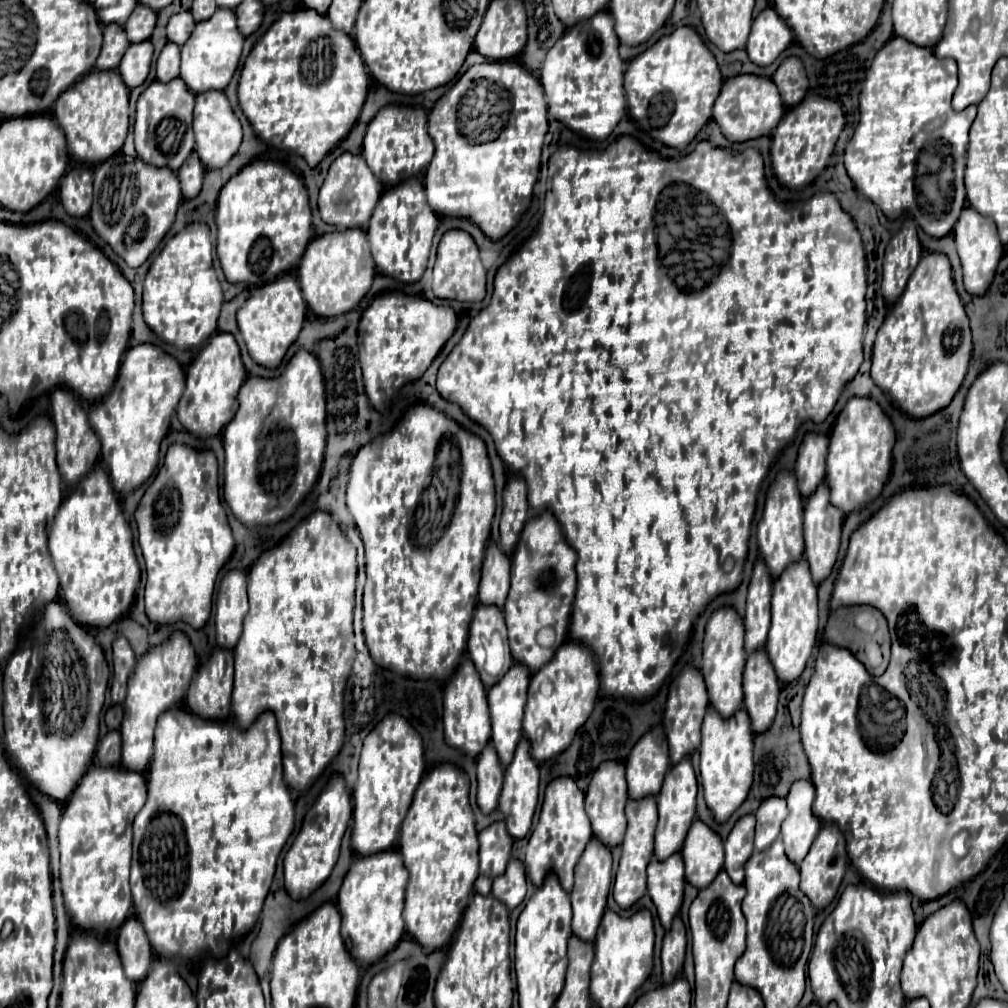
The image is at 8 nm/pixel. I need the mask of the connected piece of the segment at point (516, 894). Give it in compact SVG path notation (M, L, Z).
M510 859L506 873L494 879L492 895L500 899L508 909L514 909L524 901L526 887L528 887L528 879L526 879L524 863L520 859Z

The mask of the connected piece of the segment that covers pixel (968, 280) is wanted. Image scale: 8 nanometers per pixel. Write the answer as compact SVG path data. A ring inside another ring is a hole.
M964 207L960 213L960 219L954 225L954 239L956 239L958 255L962 261L966 291L972 295L982 295L988 289L988 285L994 277L998 259L1002 257L1002 251L1004 251L1004 247L998 239L998 233L996 233L996 225L990 219L982 217L974 207Z

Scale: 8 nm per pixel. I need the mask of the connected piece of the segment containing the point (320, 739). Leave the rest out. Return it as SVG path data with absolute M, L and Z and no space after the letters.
M322 511L302 519L280 545L268 549L248 571L250 611L244 619L240 641L234 647L234 715L240 727L248 727L260 713L274 711L282 737L284 779L298 791L304 791L320 777L344 743L344 687L356 653L352 631L354 589L356 549L346 541L330 513Z

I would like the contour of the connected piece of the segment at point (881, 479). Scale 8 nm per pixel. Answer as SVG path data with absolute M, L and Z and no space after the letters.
M850 397L830 435L830 453L826 459L830 501L848 515L850 511L876 499L890 473L892 447L894 425L878 401L872 397Z

